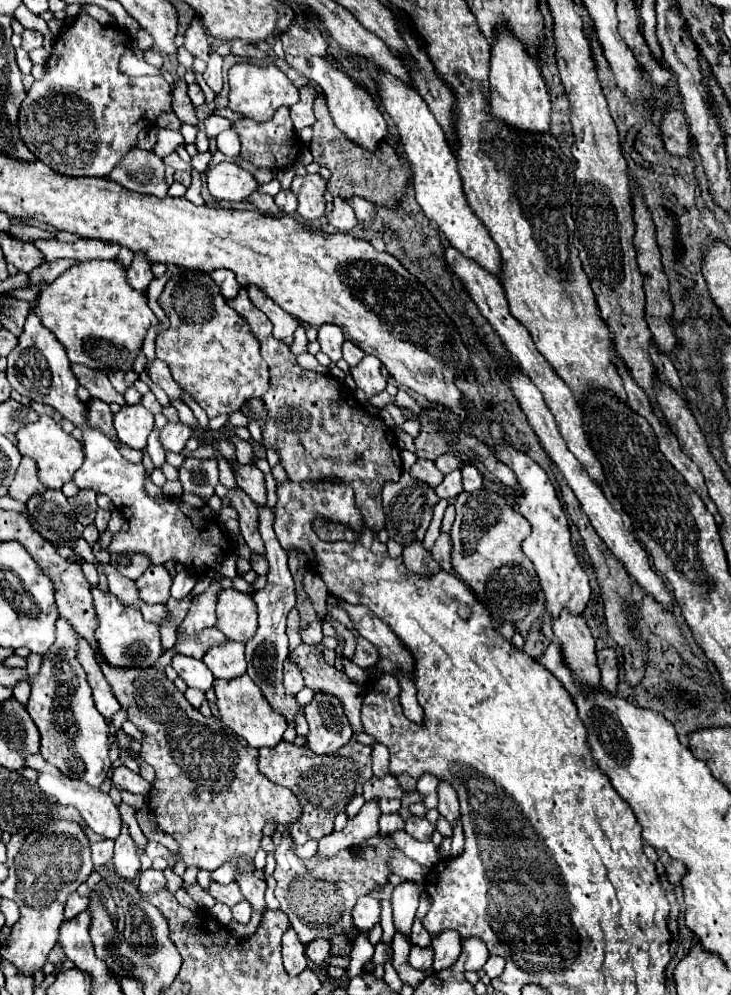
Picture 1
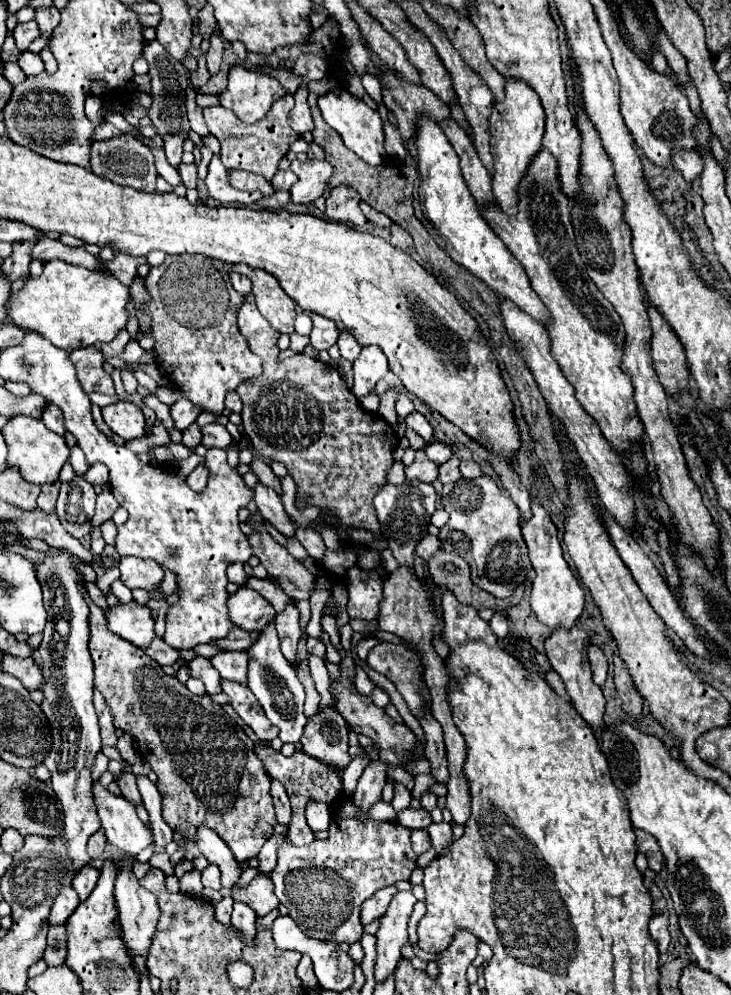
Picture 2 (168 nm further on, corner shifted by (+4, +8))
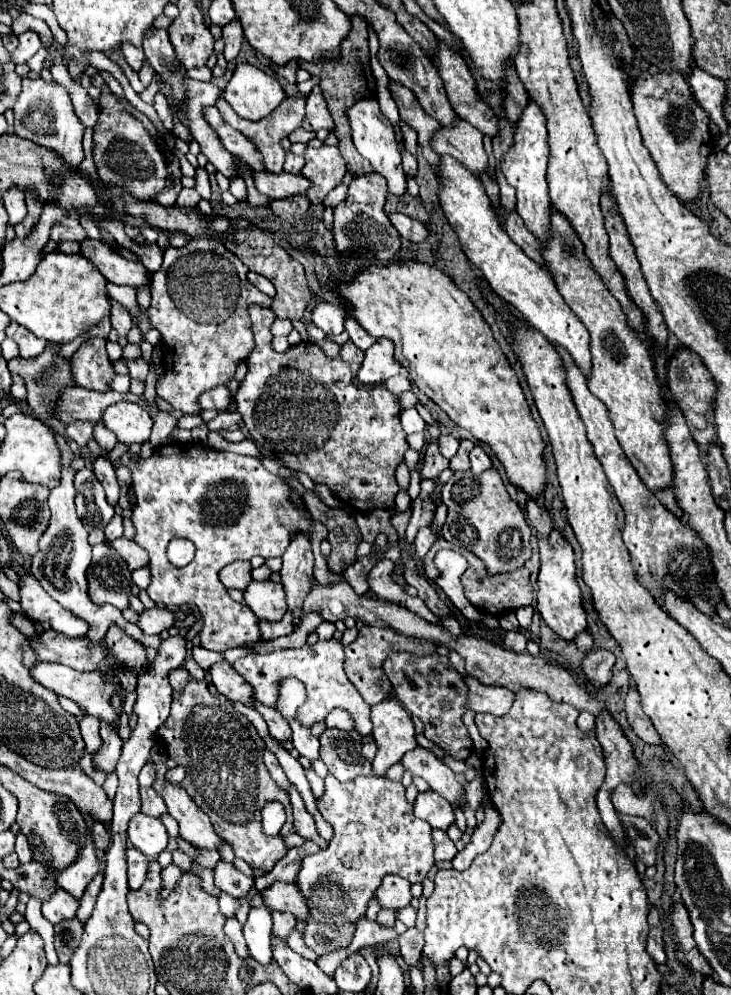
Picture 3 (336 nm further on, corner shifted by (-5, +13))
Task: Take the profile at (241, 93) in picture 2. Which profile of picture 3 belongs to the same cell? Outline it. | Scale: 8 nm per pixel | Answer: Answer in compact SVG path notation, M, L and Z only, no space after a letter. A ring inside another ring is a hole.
M237 64L223 90L223 100L245 120L261 120L283 100L279 82L251 64Z

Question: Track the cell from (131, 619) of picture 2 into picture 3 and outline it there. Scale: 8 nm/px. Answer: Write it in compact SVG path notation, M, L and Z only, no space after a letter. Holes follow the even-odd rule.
M149 608L141 614L141 620L139 620L139 628L147 634L147 636L153 636L153 634L159 634L163 630L169 630L173 624L177 622L177 612L175 610L167 610L167 608Z

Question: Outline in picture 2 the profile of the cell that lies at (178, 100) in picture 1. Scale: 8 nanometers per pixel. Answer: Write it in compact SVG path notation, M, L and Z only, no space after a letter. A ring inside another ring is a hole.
M188 87L188 95L186 95L184 103L186 103L186 113L188 113L190 127L198 135L208 135L208 129L206 129L206 123L204 123L204 117L202 117L202 109L196 105L194 97L196 97L196 91L192 87Z

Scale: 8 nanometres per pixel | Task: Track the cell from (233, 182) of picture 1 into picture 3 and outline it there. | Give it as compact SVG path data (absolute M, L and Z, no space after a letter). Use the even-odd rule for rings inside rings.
M255 172L255 186L261 194L269 196L271 200L283 200L283 198L291 198L297 194L305 194L311 182L301 174Z

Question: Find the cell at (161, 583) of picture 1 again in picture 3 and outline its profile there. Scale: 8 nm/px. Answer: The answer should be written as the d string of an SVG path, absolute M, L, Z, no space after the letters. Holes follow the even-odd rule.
M117 538L117 540L113 540L113 542L107 542L111 548L115 548L123 558L125 558L125 562L129 564L129 570L137 570L137 568L143 568L143 566L147 566L147 562L149 562L149 558L147 558L147 554L145 554L145 550L137 544L137 542L133 542L133 540L127 540L127 538Z

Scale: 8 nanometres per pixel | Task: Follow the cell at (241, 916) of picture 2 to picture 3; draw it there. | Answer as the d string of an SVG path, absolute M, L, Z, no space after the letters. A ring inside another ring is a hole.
M251 908L249 918L247 918L245 926L243 926L243 934L245 934L245 940L247 940L251 956L259 964L267 966L273 960L271 940L269 940L269 934L271 934L271 912L267 908Z

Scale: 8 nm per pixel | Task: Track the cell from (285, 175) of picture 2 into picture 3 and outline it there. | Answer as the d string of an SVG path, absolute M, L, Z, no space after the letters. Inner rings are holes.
M287 152L287 156L285 156L285 170L297 174L297 172L301 172L301 168L303 168L303 156L295 156L293 152Z

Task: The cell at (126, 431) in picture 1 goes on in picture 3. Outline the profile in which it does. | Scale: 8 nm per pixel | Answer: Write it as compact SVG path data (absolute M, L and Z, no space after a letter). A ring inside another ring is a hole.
M119 402L105 410L103 424L117 436L117 442L121 444L133 444L133 442L147 442L153 420L147 410L141 406L135 406L133 402Z

